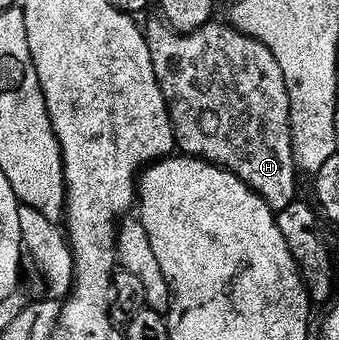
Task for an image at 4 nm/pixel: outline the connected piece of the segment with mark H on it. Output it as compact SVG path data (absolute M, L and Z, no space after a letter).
M161 20L146 25L144 32L151 48L151 64L155 64L155 76L173 121L176 149L182 155L202 158L204 162L230 170L276 212L299 198L299 171L293 158L293 133L289 127L289 97L283 68L279 68L279 60L271 56L271 48L222 22L209 21L190 34L179 34Z

